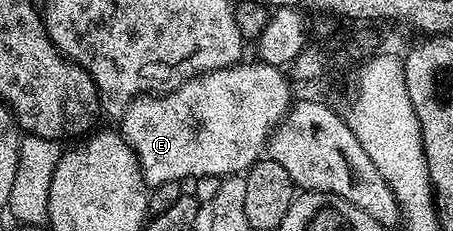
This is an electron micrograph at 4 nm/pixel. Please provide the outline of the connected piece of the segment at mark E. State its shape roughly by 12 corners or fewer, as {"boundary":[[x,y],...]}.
{"boundary":[[252,59],[135,97],[150,187],[243,175],[294,101]]}

